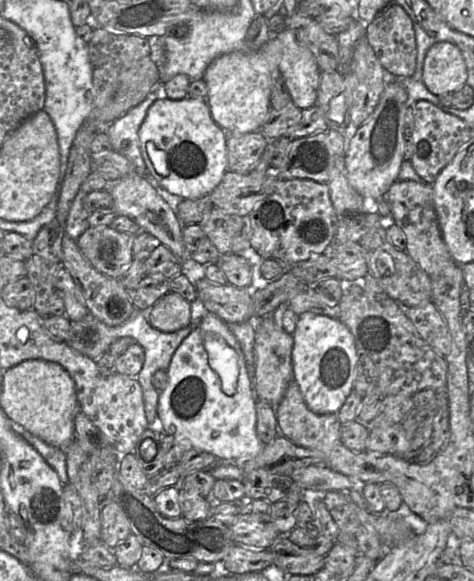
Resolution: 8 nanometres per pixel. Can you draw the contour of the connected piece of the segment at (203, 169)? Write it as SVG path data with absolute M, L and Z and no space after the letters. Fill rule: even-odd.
M159 95L149 107L138 137L148 172L160 187L183 199L209 195L228 170L227 133L213 120L205 99L172 100Z

